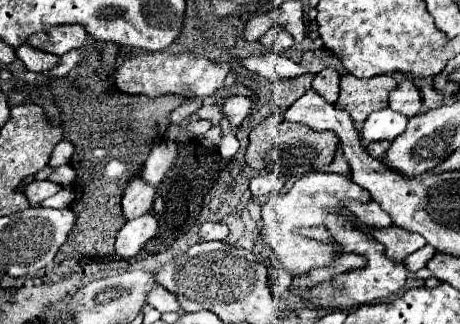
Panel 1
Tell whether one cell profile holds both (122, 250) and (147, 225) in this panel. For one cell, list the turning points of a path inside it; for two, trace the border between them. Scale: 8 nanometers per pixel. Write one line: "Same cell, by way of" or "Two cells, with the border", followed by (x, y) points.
Same cell, by way of (144, 231)

